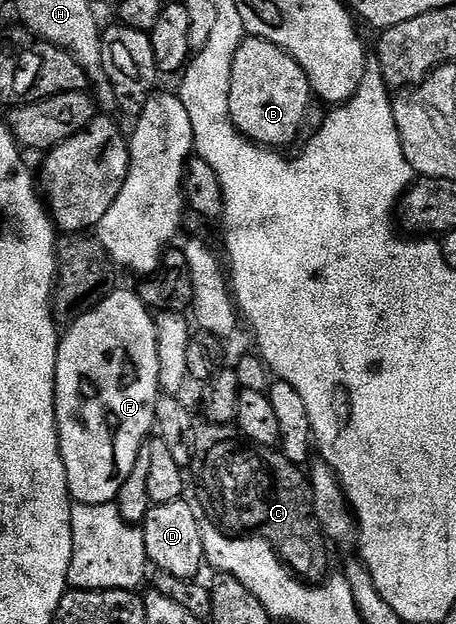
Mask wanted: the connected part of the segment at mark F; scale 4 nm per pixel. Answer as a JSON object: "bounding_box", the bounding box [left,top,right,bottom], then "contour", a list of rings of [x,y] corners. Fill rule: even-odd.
{"bounding_box":[54,288,160,503],"contour":[[[116,288],[90,314],[80,316],[61,335],[54,381],[54,411],[58,421],[58,443],[68,476],[68,488],[75,503],[113,503],[128,479],[137,453],[155,429],[154,409],[160,396],[155,315],[138,299],[133,289]]]}

